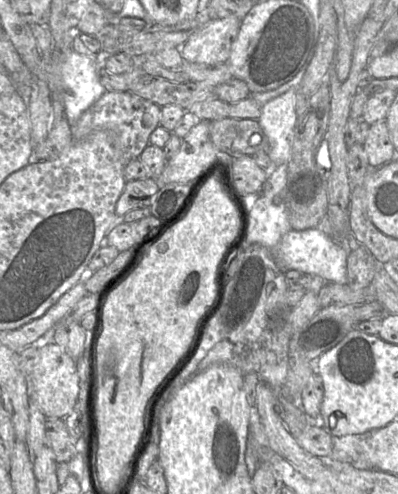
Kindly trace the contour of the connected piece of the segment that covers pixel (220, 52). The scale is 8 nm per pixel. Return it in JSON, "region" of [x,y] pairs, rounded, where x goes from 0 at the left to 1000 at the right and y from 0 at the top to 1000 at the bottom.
{"region":[[[606,34],[528,38],[490,61],[450,95],[462,123],[500,130],[568,128]]]}

